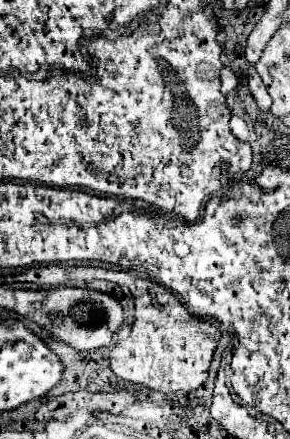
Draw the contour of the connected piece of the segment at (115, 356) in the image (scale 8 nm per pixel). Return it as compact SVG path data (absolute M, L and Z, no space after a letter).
M92 266L37 267L29 269L29 277L25 273L25 281L55 287L63 285L69 279L101 277L120 286L126 285L135 299L135 323L131 335L125 341L119 341L109 353L109 365L113 373L123 381L141 383L161 393L179 393L179 391L197 389L207 379L207 369L211 365L213 351L221 339L219 328L193 317L169 291L161 289L161 285L155 285L153 281L139 279L124 271L101 267L95 269Z

